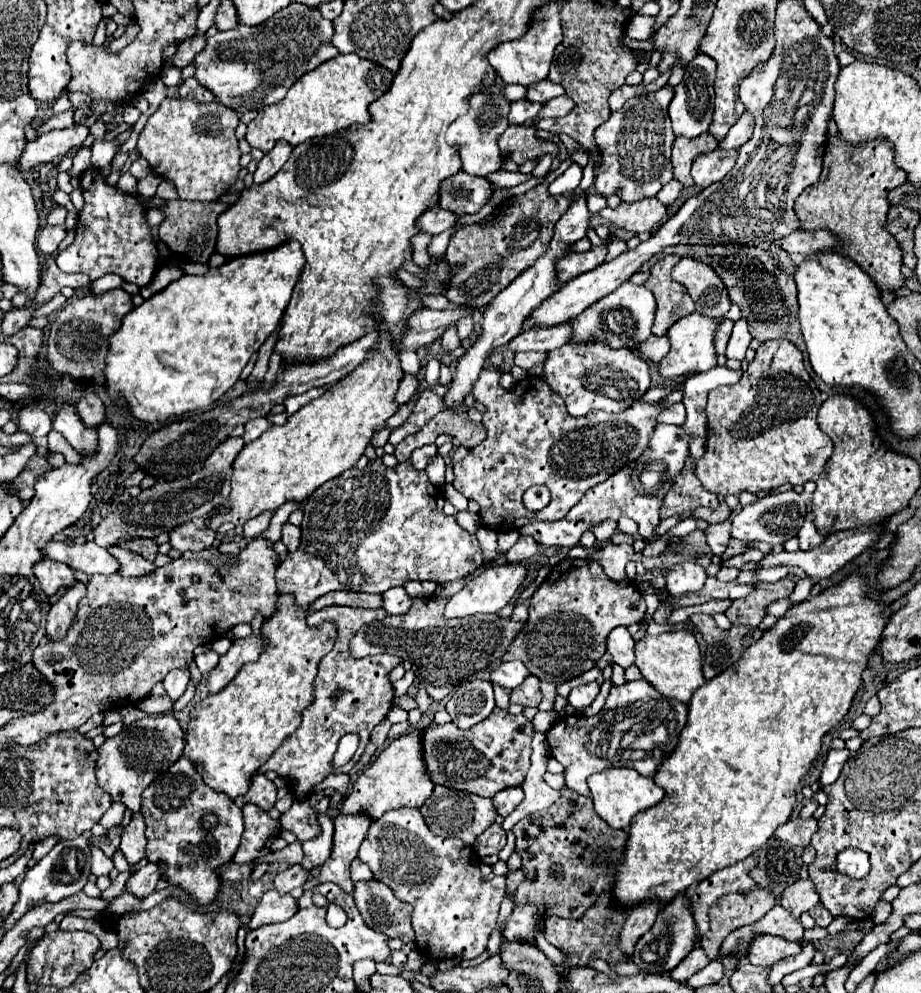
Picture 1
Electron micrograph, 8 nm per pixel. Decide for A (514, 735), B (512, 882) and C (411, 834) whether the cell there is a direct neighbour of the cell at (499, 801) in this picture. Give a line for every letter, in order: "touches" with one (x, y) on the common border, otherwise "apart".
A: touches (505, 788)
B: apart
C: apart

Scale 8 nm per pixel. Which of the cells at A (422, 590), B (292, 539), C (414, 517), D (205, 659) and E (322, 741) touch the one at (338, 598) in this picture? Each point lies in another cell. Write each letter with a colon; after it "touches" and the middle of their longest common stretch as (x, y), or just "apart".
A: apart
B: apart
C: touches (343, 590)
D: apart
E: touches (346, 606)

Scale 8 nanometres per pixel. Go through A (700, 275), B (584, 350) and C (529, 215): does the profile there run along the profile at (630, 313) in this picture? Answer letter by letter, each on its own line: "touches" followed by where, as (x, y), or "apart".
A: apart
B: touches (607, 343)
C: apart

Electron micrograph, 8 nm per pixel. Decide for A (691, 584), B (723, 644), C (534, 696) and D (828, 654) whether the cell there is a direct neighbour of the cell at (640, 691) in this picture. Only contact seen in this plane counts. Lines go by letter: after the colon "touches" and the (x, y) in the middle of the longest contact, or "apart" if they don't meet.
A: apart
B: apart
C: apart
D: touches (677, 741)

